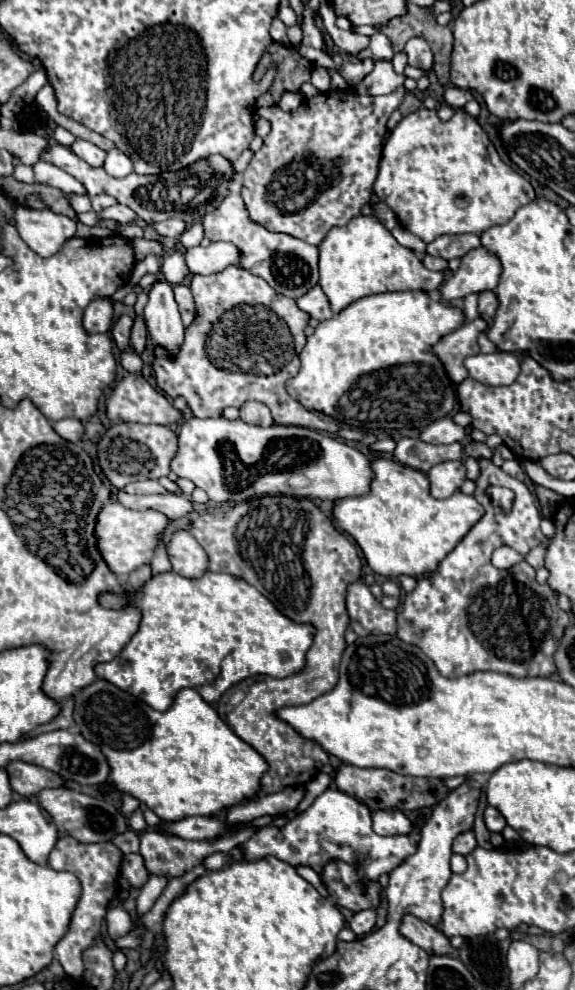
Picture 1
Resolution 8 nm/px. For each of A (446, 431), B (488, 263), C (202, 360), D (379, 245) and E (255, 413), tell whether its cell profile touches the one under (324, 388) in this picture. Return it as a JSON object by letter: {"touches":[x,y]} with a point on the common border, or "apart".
{"A":{"touches":[435,420]},"B":{"touches":[445,301]},"C":{"touches":[305,406]},"D":{"touches":[382,292]},"E":"apart"}

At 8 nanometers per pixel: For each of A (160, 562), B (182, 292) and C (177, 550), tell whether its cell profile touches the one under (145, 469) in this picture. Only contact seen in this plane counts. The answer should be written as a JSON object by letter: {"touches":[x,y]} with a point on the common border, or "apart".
{"A":"apart","B":"apart","C":"apart"}

